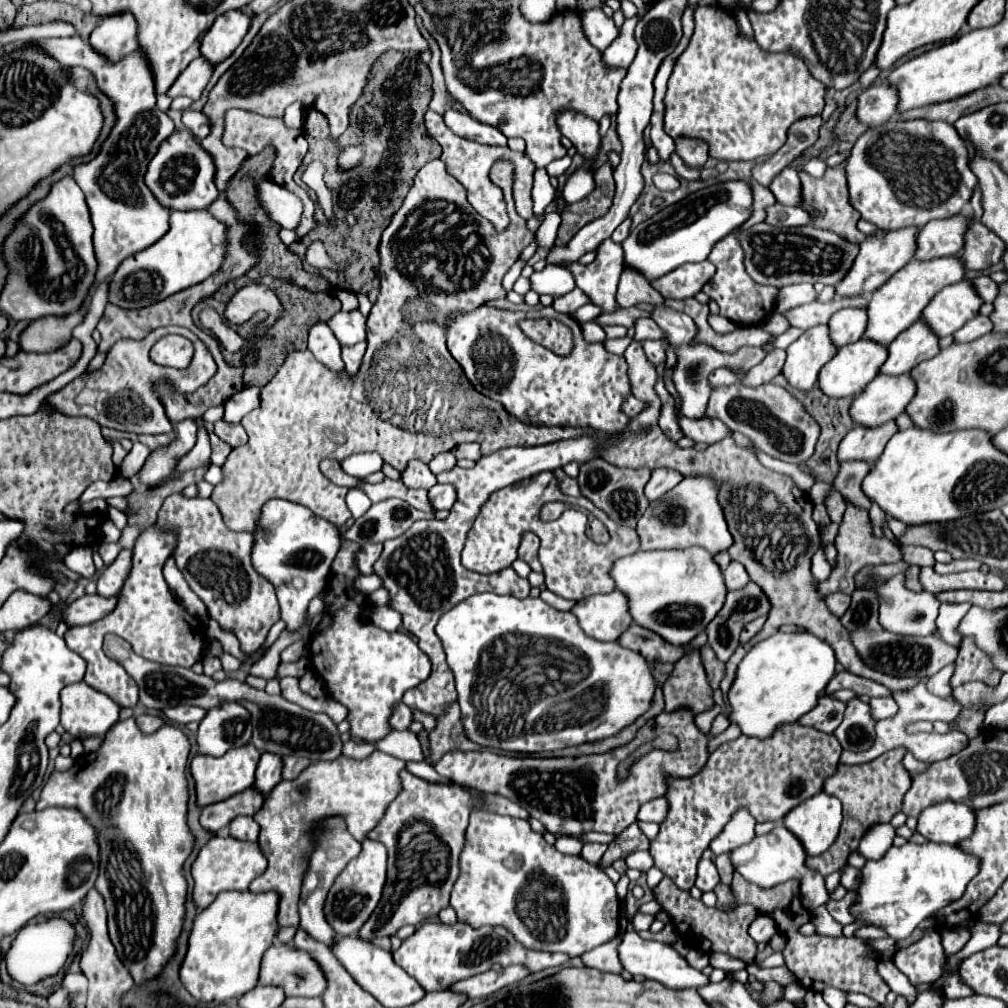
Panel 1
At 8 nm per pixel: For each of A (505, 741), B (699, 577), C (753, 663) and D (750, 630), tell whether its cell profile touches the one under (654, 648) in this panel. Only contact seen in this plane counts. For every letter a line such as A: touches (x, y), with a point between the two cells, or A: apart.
A: touches (635, 651)
B: touches (658, 635)
C: apart
D: apart

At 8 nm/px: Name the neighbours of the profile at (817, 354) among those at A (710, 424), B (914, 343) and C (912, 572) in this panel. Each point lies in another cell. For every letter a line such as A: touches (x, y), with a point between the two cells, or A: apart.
A: apart
B: apart
C: apart

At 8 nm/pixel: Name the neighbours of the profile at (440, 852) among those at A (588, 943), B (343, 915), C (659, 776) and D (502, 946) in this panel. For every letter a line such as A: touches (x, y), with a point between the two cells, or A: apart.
A: touches (464, 839)
B: touches (385, 881)
C: touches (509, 799)
D: touches (427, 920)

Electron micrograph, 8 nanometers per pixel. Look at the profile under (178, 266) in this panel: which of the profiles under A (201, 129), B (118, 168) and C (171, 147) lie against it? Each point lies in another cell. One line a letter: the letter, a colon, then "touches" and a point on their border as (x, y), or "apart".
A: apart
B: touches (147, 247)
C: touches (189, 209)

